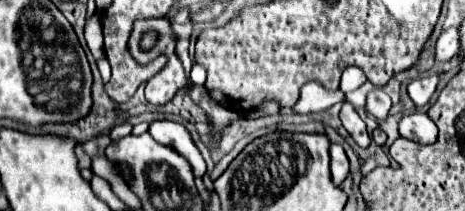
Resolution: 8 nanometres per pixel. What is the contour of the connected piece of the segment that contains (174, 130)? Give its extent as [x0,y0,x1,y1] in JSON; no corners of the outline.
[148,121,206,173]

